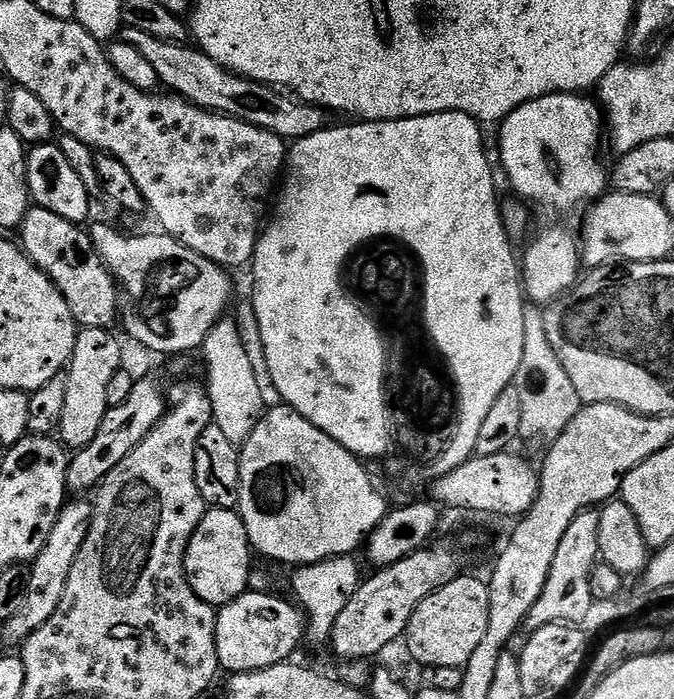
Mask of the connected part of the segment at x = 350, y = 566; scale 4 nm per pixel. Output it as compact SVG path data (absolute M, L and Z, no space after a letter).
M344 555L339 556L336 562L331 560L317 564L303 564L293 571L295 572L292 576L292 590L295 594L293 597L307 616L305 634L301 640L304 650L318 652L322 648L329 647L334 622L362 583L360 568L354 559L356 558L353 555Z

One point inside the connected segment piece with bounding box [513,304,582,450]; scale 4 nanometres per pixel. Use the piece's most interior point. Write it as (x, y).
(549, 401)

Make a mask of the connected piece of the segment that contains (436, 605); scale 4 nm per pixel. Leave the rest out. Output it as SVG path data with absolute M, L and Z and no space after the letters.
M461 574L457 580L439 588L414 610L408 623L406 641L415 663L424 668L454 666L463 668L474 650L482 643L486 625L490 623L490 594L488 585L476 576Z

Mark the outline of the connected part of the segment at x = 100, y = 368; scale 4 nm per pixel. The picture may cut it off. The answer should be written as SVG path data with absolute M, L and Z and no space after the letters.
M80 328L77 331L74 354L66 369L66 403L58 429L60 443L69 450L90 446L102 427L102 418L106 418L108 413L106 393L114 374L122 371L123 364L120 363L124 360L124 352L114 333L107 328Z

